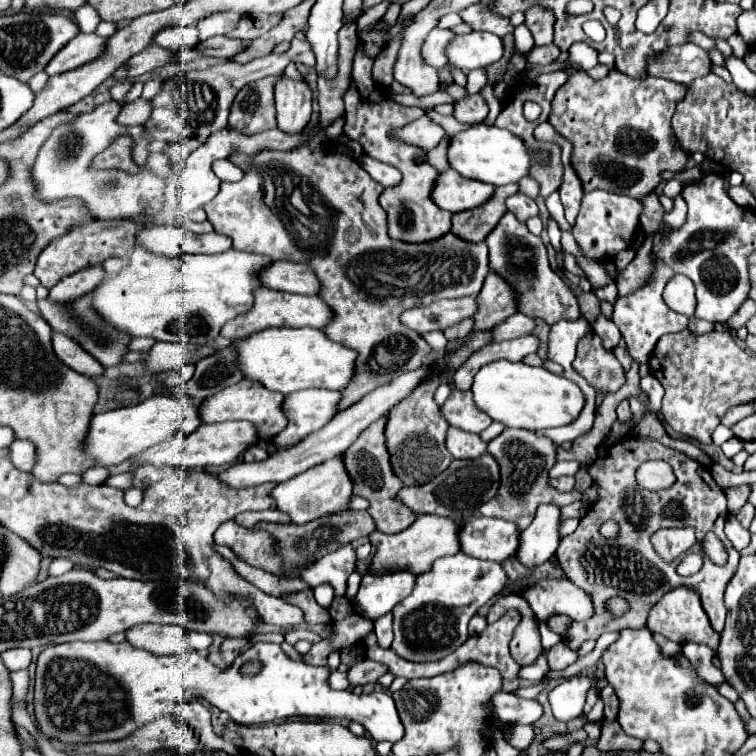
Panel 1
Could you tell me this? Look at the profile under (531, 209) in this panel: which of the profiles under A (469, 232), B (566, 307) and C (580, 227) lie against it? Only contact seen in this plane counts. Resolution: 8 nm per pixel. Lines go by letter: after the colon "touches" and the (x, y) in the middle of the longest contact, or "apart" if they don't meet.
A: touches (507, 197)
B: touches (515, 216)
C: apart

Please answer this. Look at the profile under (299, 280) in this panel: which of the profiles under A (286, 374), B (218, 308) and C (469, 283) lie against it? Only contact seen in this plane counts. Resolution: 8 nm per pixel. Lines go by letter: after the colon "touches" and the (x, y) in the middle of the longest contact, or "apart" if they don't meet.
A: apart
B: touches (262, 273)
C: touches (306, 263)

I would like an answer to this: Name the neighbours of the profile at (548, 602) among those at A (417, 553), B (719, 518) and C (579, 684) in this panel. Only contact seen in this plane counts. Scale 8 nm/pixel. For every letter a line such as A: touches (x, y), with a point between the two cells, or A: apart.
A: apart
B: touches (589, 596)
C: apart

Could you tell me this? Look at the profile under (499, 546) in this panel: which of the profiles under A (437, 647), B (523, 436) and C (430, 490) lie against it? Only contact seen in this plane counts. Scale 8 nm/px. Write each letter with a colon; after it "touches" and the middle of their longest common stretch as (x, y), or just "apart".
A: touches (480, 558)
B: touches (501, 518)
C: touches (469, 516)

